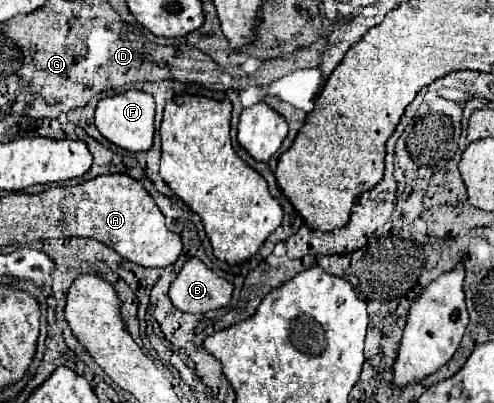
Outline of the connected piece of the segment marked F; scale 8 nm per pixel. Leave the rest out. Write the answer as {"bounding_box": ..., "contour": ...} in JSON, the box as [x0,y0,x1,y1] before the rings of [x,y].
{"bounding_box":[95,90,155,152],"contour":[[[127,90],[115,96],[101,98],[97,102],[95,126],[101,132],[101,136],[113,142],[115,146],[129,152],[139,152],[139,150],[149,150],[153,144],[153,132],[155,132],[153,116],[155,116],[155,98],[141,90]]]}

